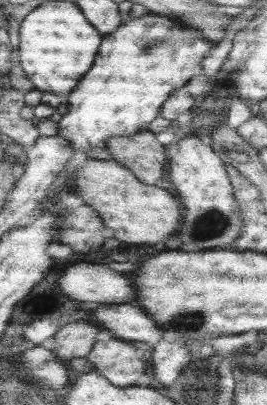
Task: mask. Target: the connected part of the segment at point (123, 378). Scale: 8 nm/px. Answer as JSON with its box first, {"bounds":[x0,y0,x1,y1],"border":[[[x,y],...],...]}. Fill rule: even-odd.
{"bounds":[85,341,145,386],"border":[[[97,341],[85,357],[94,364],[94,371],[114,386],[133,386],[138,378],[145,378],[143,353],[127,341]]]}

